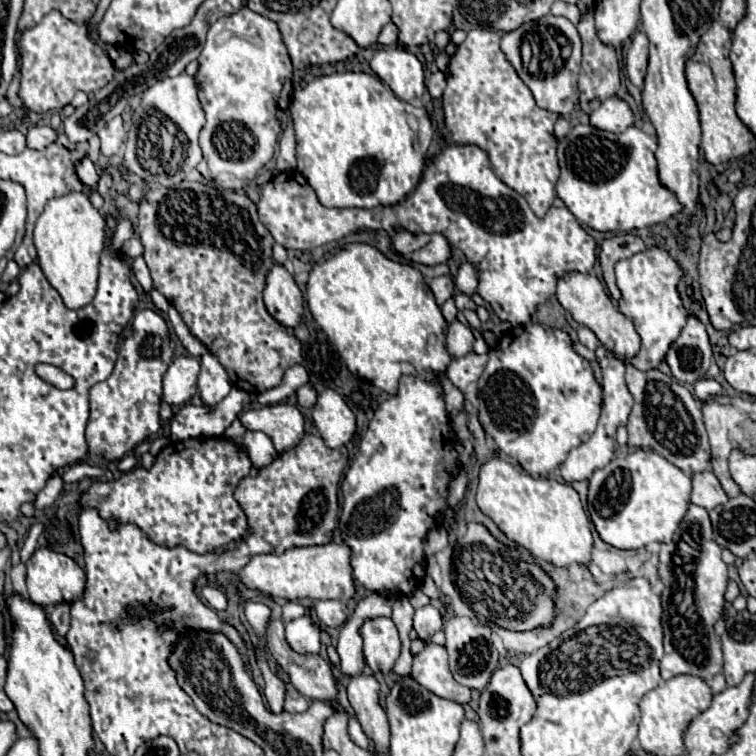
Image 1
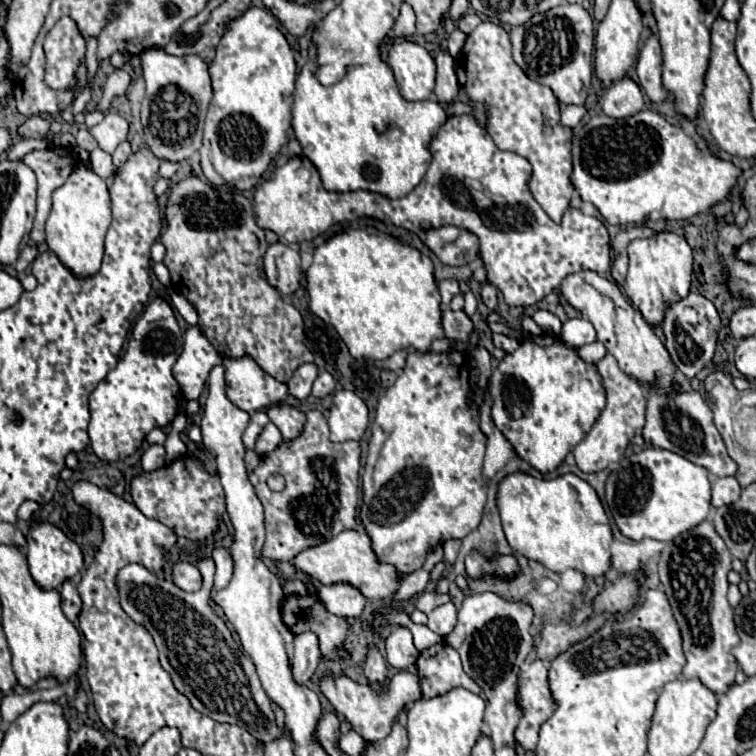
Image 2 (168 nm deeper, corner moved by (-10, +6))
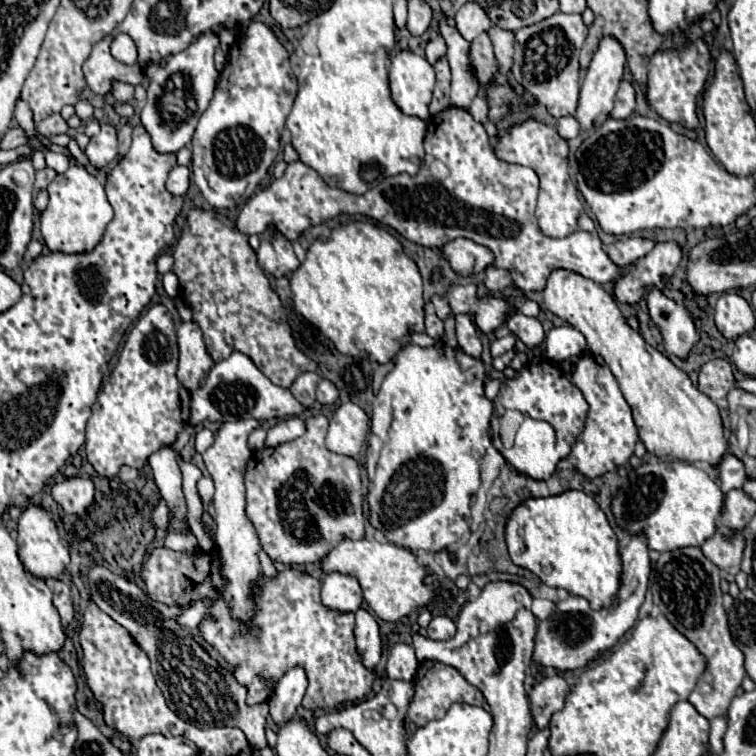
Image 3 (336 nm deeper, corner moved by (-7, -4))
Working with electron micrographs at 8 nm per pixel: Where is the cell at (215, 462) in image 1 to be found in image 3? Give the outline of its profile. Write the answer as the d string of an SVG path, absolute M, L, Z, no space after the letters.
M161 500L153 512L153 524L159 528L167 528L167 522L169 522L169 510L165 506L165 500Z

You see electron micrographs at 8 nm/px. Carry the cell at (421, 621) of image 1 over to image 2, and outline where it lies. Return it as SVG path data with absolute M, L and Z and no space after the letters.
M446 602L428 614L428 628L438 636L448 636L456 626L456 606Z

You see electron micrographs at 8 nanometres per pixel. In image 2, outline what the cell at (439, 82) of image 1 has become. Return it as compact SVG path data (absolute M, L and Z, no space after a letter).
M440 52L436 56L436 98L438 102L452 102L460 90L456 74L456 59L452 58L448 52Z

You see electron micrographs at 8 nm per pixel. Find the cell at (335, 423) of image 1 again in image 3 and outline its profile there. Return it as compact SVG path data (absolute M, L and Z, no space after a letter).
M341 404L329 424L327 448L335 454L357 458L369 430L369 416L357 404Z

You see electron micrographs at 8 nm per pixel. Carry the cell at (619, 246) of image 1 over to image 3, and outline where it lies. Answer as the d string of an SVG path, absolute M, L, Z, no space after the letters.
M625 238L625 240L617 240L613 244L609 244L605 250L609 254L609 258L619 264L619 266L629 266L633 264L635 260L643 258L647 254L647 248L651 250L655 246L653 240L647 240L647 238Z

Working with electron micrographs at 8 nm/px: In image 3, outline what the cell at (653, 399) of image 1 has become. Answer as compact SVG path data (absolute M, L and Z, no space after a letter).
M725 454L725 458L719 462L717 476L719 476L719 484L723 492L729 492L733 488L743 488L743 484L747 482L745 466L733 454Z

